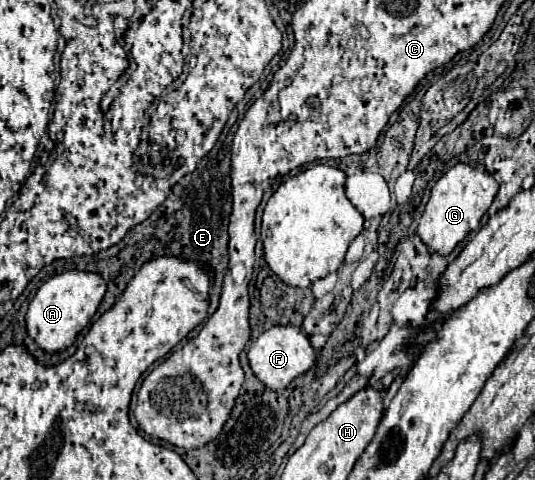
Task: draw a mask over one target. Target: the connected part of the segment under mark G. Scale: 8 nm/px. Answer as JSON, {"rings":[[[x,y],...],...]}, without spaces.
{"rings":[[[456,164],[434,184],[430,200],[418,222],[418,236],[428,250],[448,256],[470,232],[478,230],[480,220],[490,208],[496,192],[498,184],[486,170],[468,164]]]}

